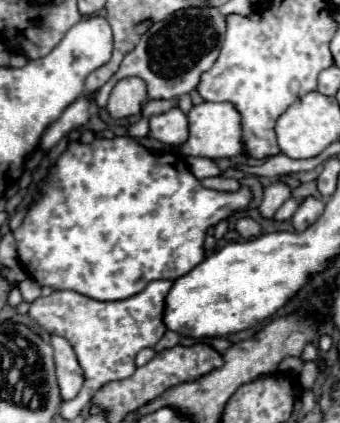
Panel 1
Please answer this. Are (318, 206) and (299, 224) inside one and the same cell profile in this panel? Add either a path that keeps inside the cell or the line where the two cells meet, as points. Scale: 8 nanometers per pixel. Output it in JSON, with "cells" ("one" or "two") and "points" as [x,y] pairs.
{"cells":"one","points":[[300,217]]}

